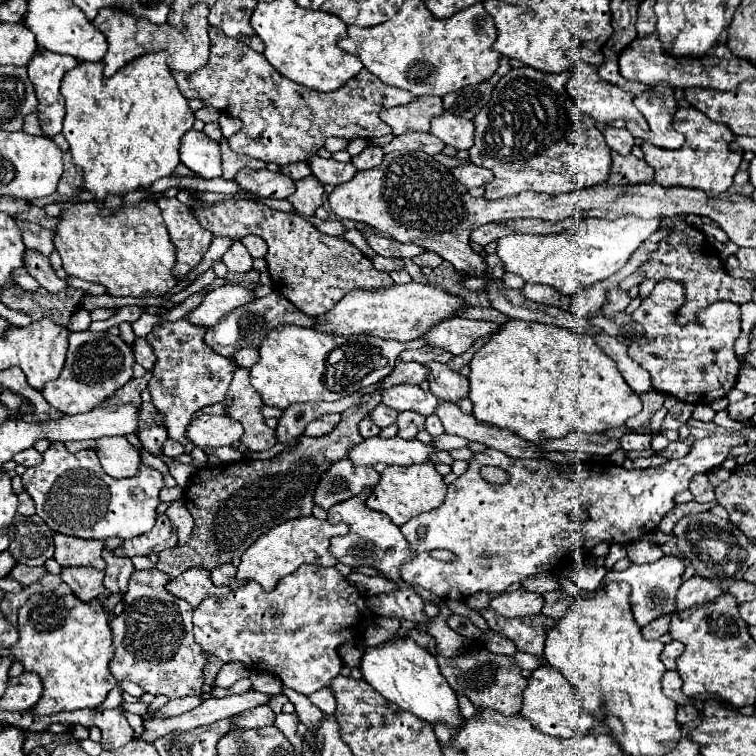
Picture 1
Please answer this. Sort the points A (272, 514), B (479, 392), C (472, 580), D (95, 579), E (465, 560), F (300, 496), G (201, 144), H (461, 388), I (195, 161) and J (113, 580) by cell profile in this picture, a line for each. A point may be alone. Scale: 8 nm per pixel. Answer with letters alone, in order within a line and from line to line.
A F
B
C E
D
G I
H
J

